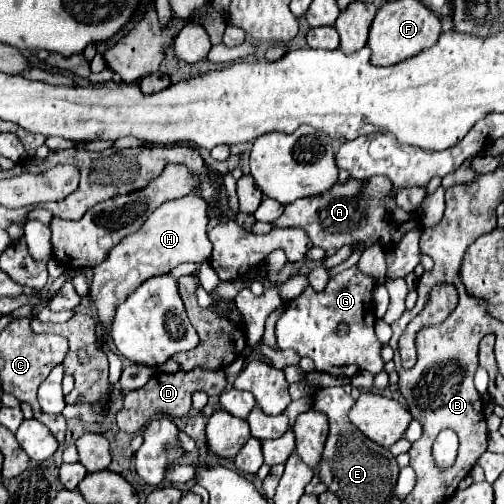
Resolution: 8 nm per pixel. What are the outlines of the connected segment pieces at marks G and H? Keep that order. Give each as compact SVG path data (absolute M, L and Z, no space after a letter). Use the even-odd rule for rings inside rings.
M351 267L329 279L323 293L317 293L309 287L301 297L287 303L285 313L277 321L275 337L279 349L295 349L299 355L307 355L315 361L317 371L331 375L353 377L357 371L369 371L373 375L381 373L385 361L381 359L383 345L373 331L373 287L375 281L363 275L357 267ZM341 323L349 325L347 335L337 335Z
M187 195L177 201L167 201L159 209L155 209L149 219L131 235L123 237L119 245L115 245L103 263L93 267L93 281L89 295L97 307L99 323L103 327L103 333L99 335L99 341L107 343L115 307L125 301L127 295L131 295L143 281L157 277L157 275L169 275L171 269L175 269L181 263L203 263L211 255L211 243L207 239L207 223L209 223L209 211L207 203L197 195Z

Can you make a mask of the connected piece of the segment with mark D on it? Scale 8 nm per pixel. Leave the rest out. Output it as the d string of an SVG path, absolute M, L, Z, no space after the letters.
M195 367L189 373L177 371L177 373L157 373L153 375L145 387L127 391L123 397L123 407L117 413L117 427L125 433L137 433L141 431L153 417L165 415L171 419L187 417L191 411L191 395L195 391L205 391L207 395L221 395L227 387L227 375L223 369L209 371L205 367Z

